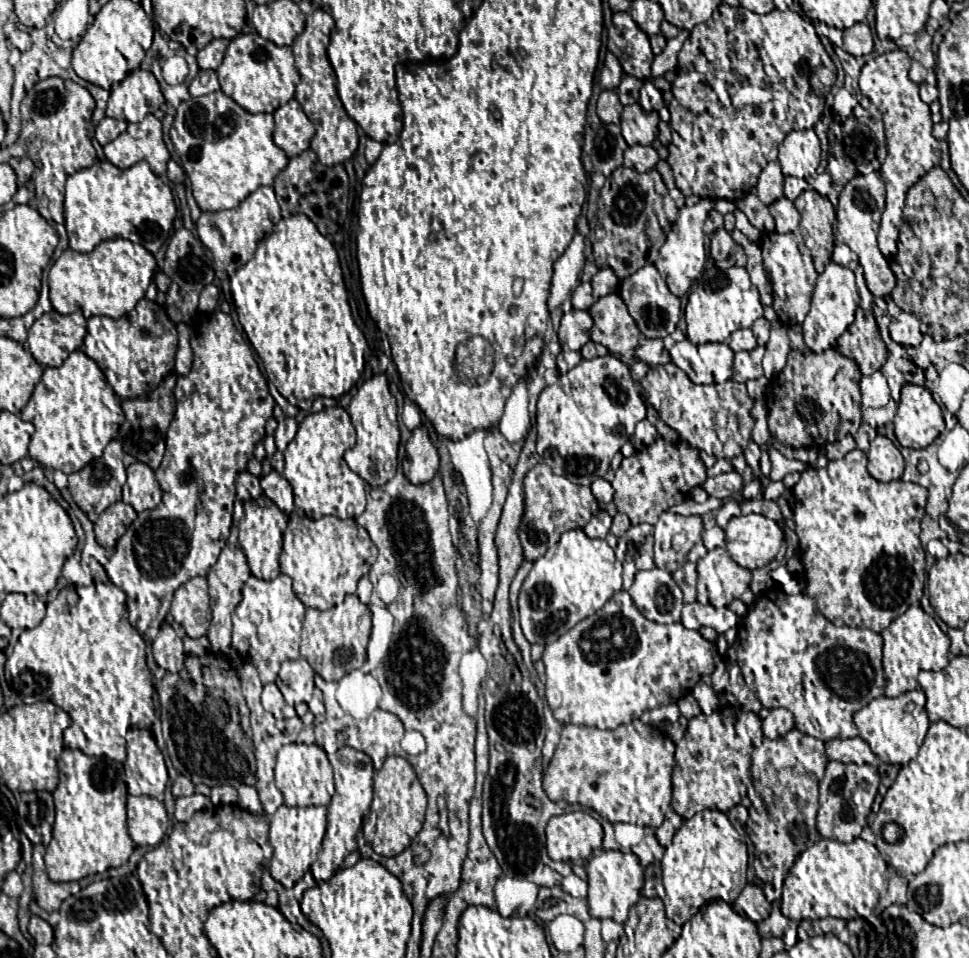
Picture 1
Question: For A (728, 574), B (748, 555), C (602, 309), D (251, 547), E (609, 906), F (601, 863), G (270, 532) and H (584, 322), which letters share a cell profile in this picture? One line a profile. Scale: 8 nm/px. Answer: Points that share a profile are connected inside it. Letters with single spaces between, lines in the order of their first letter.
A
B
C
D G
E F
H

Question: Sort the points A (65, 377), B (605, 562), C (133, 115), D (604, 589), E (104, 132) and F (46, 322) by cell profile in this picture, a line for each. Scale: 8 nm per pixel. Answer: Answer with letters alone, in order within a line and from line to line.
A
B D
C
E
F

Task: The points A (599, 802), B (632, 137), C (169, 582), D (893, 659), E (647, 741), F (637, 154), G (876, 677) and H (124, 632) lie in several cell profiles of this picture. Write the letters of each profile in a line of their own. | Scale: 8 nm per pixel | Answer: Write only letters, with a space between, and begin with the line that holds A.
A E
B
C
D
F
G
H

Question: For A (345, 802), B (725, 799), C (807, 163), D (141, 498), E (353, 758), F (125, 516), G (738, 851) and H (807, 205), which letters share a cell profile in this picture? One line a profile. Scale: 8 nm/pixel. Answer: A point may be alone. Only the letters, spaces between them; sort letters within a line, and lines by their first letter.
A E
B
C
D
F
G
H

